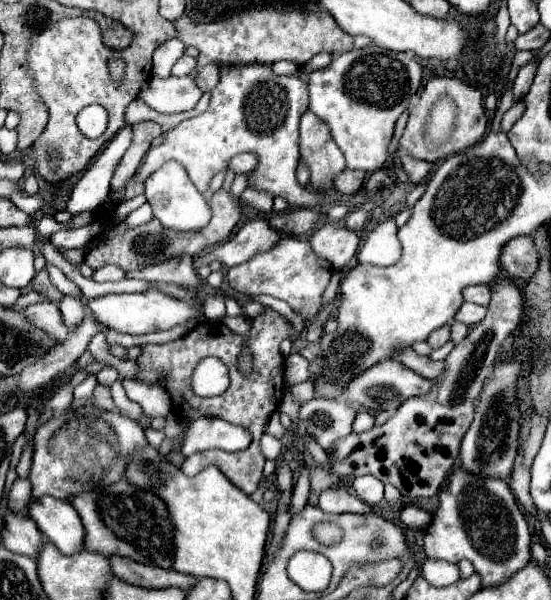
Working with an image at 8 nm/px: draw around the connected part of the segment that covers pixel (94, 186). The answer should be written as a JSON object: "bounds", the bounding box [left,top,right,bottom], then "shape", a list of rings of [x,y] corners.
{"bounds":[66,126,132,216],"shape":[[[124,126],[108,144],[108,148],[94,158],[94,162],[88,166],[88,170],[82,174],[78,184],[72,190],[72,196],[68,200],[66,210],[76,216],[86,210],[98,208],[110,192],[110,178],[114,174],[114,164],[118,164],[120,156],[128,150],[132,140],[132,126]]]}

